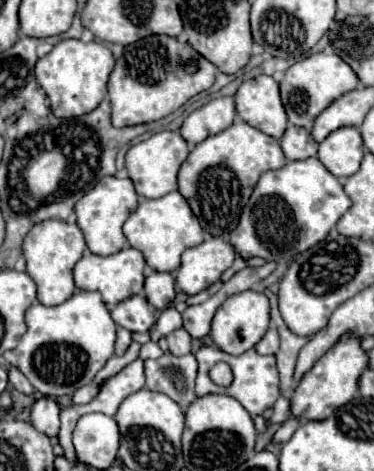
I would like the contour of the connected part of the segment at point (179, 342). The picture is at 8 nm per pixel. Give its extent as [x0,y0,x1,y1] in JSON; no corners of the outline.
[166,327,192,355]

